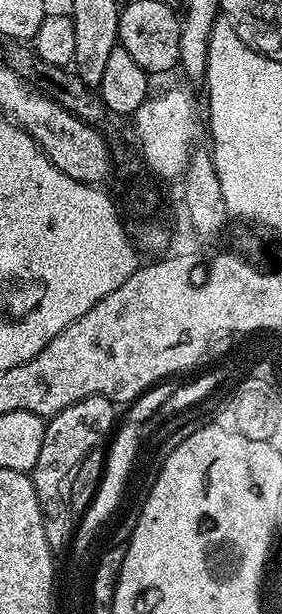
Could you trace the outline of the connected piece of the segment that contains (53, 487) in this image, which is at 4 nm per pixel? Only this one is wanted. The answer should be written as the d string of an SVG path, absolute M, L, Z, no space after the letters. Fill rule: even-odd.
M89 396L51 415L43 427L41 452L37 455L37 464L30 470L29 477L37 492L37 500L41 504L45 536L49 540L52 551L67 550L72 541L73 526L72 523L67 523L66 518L67 501L71 498L71 485L74 484L75 473L78 472L79 465L86 460L87 453L103 437L106 439L112 433L116 425L115 410L117 410L116 403L110 402L108 398ZM111 425L113 425L112 430Z

